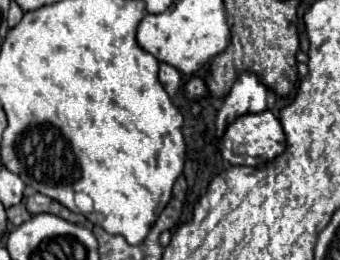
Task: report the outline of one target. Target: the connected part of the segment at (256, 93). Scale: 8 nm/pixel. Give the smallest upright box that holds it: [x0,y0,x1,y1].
[216,73,266,137]

